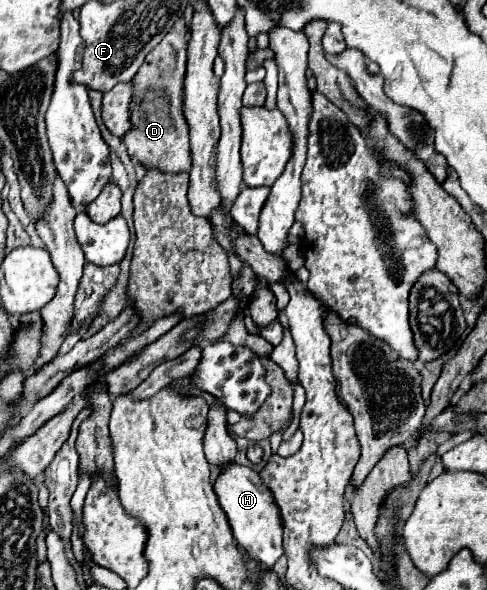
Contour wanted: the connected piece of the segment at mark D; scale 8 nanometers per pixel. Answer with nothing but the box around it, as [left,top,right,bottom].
[124,18,192,174]

